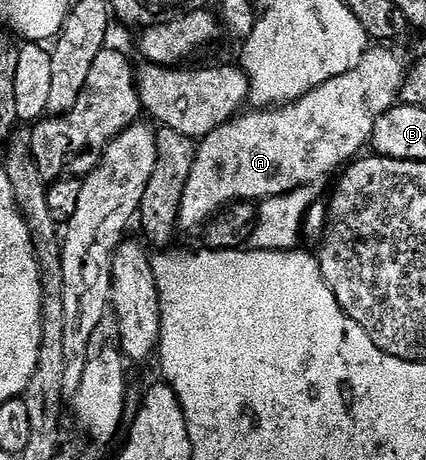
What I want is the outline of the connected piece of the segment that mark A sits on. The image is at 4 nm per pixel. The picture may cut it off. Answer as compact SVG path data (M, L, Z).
M373 47L354 70L331 79L293 104L254 110L250 116L237 115L228 123L218 126L218 130L209 136L203 137L197 143L194 170L190 170L190 182L186 182L186 190L182 194L179 231L199 233L230 204L263 202L271 196L307 188L315 185L315 180L330 175L335 168L343 169L349 162L355 161L369 147L378 120L395 108L400 100L406 64L404 68L399 54L388 48L391 47Z

